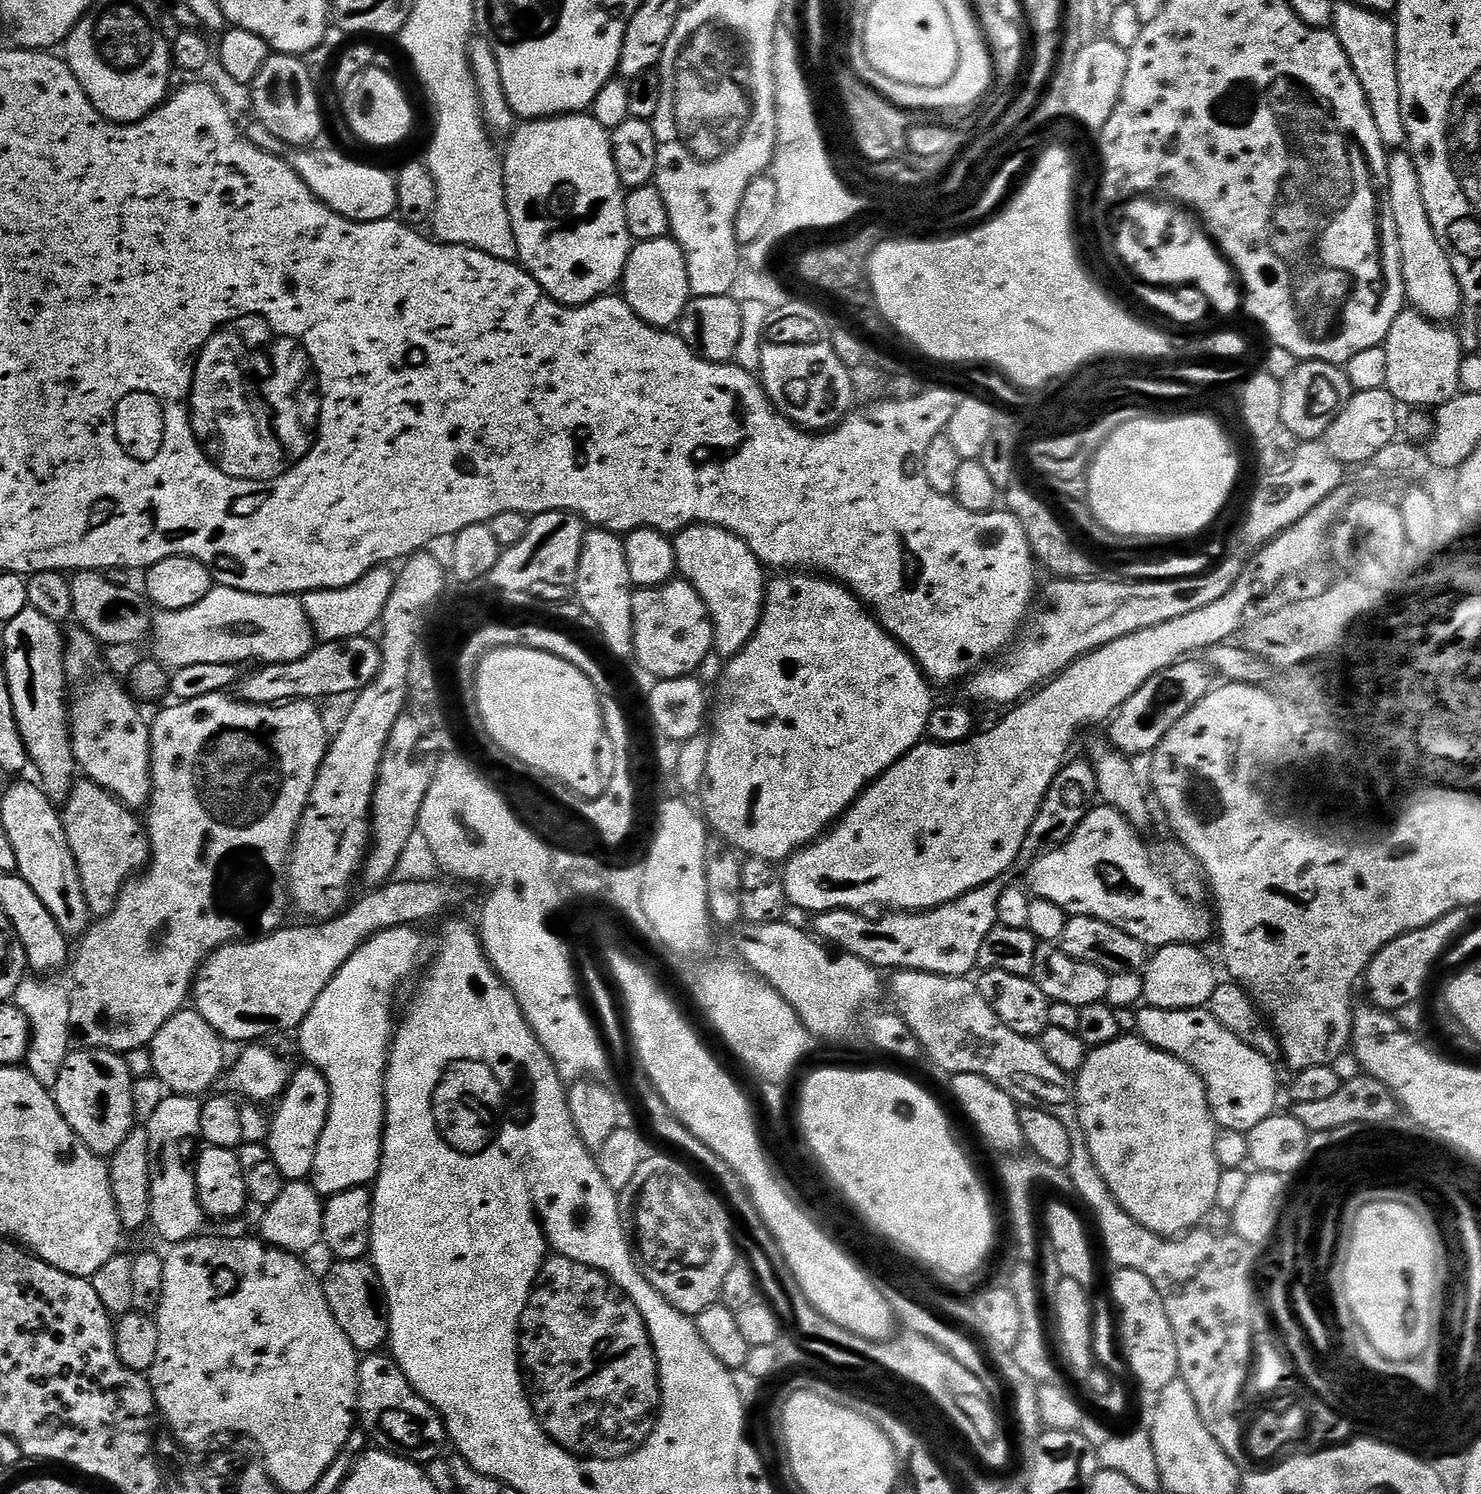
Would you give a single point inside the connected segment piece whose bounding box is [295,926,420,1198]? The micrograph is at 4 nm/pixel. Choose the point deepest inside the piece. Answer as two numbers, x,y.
345,1036

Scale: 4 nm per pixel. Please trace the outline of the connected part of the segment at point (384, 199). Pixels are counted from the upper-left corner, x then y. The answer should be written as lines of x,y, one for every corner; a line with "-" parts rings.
308,148
292,158
293,169
320,203
332,212
353,220
378,221
389,219
398,208
395,177
374,166
358,164
334,150

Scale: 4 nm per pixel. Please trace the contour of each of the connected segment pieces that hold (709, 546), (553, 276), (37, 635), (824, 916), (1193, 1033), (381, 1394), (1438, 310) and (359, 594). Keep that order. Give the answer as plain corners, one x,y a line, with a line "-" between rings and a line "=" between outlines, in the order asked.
691,524
689,528
675,533
674,553
679,575
696,589
706,606
708,617
712,619
712,642
715,651
720,651
724,658
735,656
756,632
766,587
765,569
748,549
746,542
742,542
734,533
716,528
713,524
=
565,114
551,118
532,118
521,123
507,137
508,149
502,152
502,171
504,173
504,202
508,207
508,217
512,223
512,233
516,239
516,255
519,263
529,276
535,278
540,283
540,289
551,296
557,304
565,306
575,306
578,304
588,304
591,300
596,300
599,296
611,293
612,288
621,283
624,266
628,261
628,253
634,247
634,241
628,234
628,227
625,226
623,207
625,193
616,167
612,161
612,141
609,129
603,128
591,114
=
27,607
24,612
18,614
13,621
3,625
4,632
4,664
2,671
6,674
6,682
10,690
10,702
12,703
12,716
16,719
16,729
20,732
20,738
24,743
24,750
27,753
31,767
36,767
36,772
40,775
38,786
45,792
48,799
56,806
63,805
67,801
68,795
72,793
72,785
74,777
72,777
72,768
74,772
74,761
72,758
72,737
70,735
70,708
66,703
66,692
64,696
64,684
66,685
66,677
64,675
64,650
66,647
65,641
62,639
62,632
59,632
57,621
48,618
42,618
42,614
38,614
33,608
=
1004,873
950,903
925,912
884,910
879,913
881,916
868,916
872,914
855,908
831,908
811,917
810,932
825,945
856,956
877,970
888,968
964,978
975,969
978,949
986,934
997,927
997,904
1011,885
1010,877
1009,873
=
1144,1006
1136,1016
1135,1031
1139,1039
1160,1052
1177,1056
1199,1076
1208,1099
1208,1110
1221,1129
1229,1128
1247,1134
1251,1128
1258,1126
1258,1122
1273,1115
1276,1072
1269,1057
1255,1052
1251,1046
1230,1034
1212,1017
1207,1007
1166,1010
=
368,1354
356,1365
356,1386
354,1389
354,1412
358,1417
358,1424
362,1427
363,1435
379,1451
389,1452
400,1456
404,1460
411,1460
413,1464
427,1466
432,1460
441,1455
444,1444
446,1448
446,1433
444,1422
440,1419
435,1408
431,1408
421,1396
416,1395
415,1390
408,1385
400,1369
396,1367
396,1361
384,1354
=
1393,151
1388,160
1388,184
1386,180
1386,208
1392,211
1392,224
1396,227
1396,244
1400,247
1400,279
1404,282
1404,296
1413,309
1433,322
1452,322
1460,312
1462,297
1454,272
1446,258
1438,238
1430,226
1426,208
1420,194
1420,179
1411,155
=
387,565
374,566
350,587
323,588
301,595
303,610
312,626
313,635
321,642
346,641
367,635
370,628
383,617
385,604
395,584
395,571

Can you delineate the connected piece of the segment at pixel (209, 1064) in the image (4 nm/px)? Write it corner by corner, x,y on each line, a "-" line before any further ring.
195,1010
175,1012
156,1031
156,1037
152,1039
150,1051
152,1051
153,1070
151,1071
169,1093
199,1097
207,1093
209,1091
207,1088
211,1084
215,1085
221,1077
226,1066
223,1046
225,1047
222,1037
208,1025
199,1012

